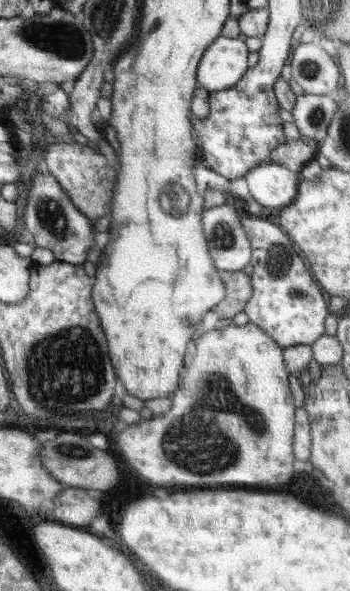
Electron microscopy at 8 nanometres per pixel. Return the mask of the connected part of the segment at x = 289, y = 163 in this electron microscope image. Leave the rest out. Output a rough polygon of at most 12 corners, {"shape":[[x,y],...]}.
{"shape":[[315,140],[276,146],[270,162],[299,171],[318,153]]}

